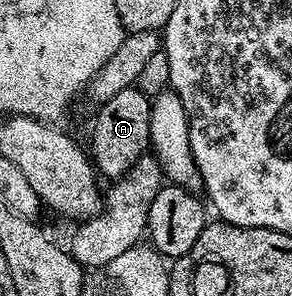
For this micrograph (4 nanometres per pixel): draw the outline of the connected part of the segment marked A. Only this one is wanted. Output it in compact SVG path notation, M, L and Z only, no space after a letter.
M138 87L117 91L113 99L98 106L95 122L91 125L89 156L98 172L108 179L125 175L139 157L148 152L151 143L151 102Z

